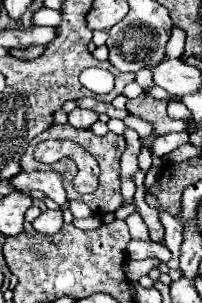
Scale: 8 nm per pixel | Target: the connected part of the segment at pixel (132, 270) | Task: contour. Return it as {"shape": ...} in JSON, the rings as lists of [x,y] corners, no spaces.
{"shape":[[[141,260],[141,262],[127,262],[125,264],[125,274],[129,280],[137,282],[141,276],[145,276],[149,270],[157,268],[155,260]]]}

